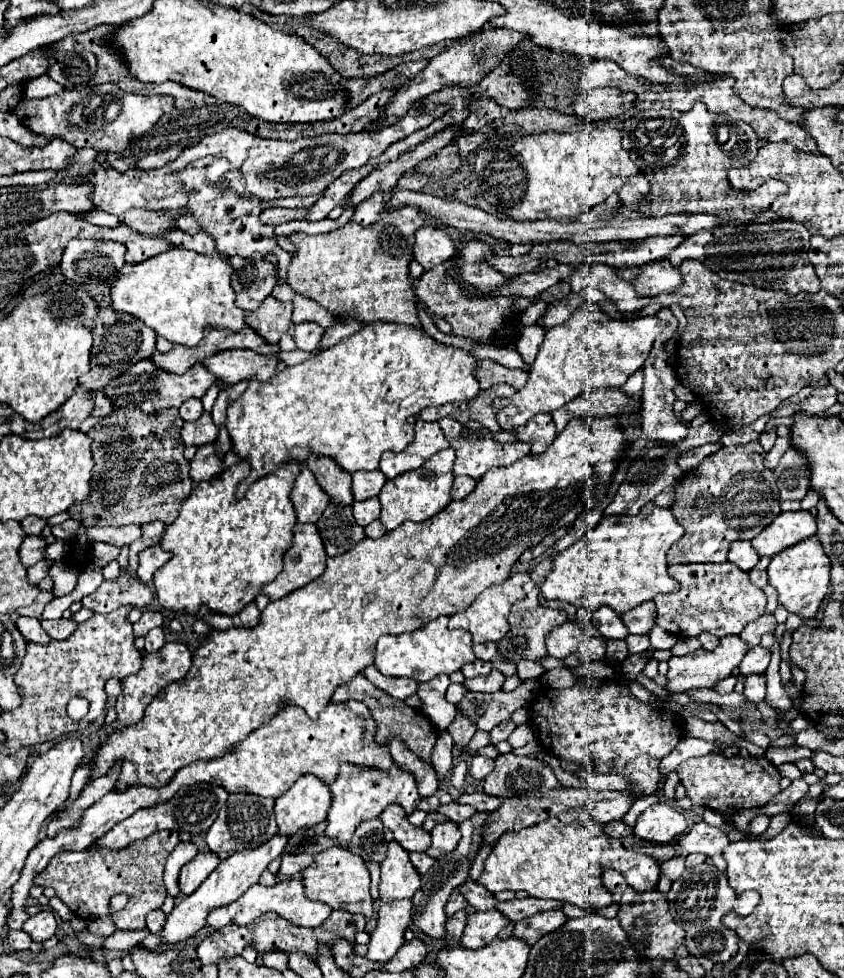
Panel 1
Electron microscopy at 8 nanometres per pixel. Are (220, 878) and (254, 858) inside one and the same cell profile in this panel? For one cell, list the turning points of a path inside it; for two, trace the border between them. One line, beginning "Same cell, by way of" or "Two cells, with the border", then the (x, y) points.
Same cell, by way of (222, 877)

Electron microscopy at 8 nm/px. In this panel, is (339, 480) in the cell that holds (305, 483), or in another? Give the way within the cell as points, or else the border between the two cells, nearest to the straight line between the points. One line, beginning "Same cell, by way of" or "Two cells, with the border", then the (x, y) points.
Two cells, with the border (303, 467), (309, 468), (313, 472), (313, 475), (315, 475), (317, 481), (321, 484), (322, 490), (325, 490), (331, 496), (332, 502)

